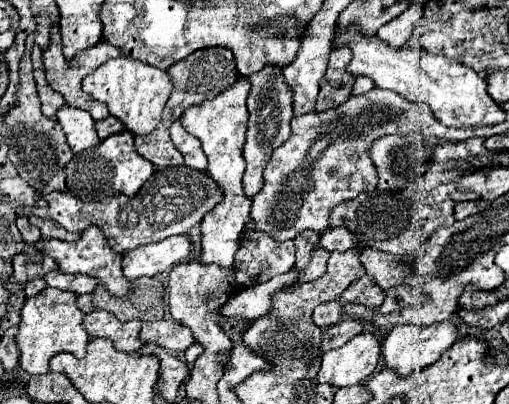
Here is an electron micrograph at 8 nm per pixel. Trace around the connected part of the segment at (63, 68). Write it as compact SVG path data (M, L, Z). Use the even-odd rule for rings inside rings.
M54 25L52 31L50 31L50 45L48 45L48 49L44 51L44 55L42 55L44 67L46 67L46 81L48 81L48 85L50 85L54 91L60 91L60 93L62 93L62 97L66 99L66 103L68 103L70 107L84 109L84 111L88 111L94 119L104 119L104 117L108 117L108 107L106 107L104 103L98 103L96 99L92 99L88 93L82 91L82 79L84 79L88 73L92 73L96 69L96 66L98 68L103 64L104 61L108 59L108 55L110 55L110 57L120 57L120 55L124 55L124 51L120 51L118 47L112 47L108 41L102 39L98 45L90 47L88 51L84 49L84 51L76 53L74 59L68 61L68 59L62 55L58 25Z

